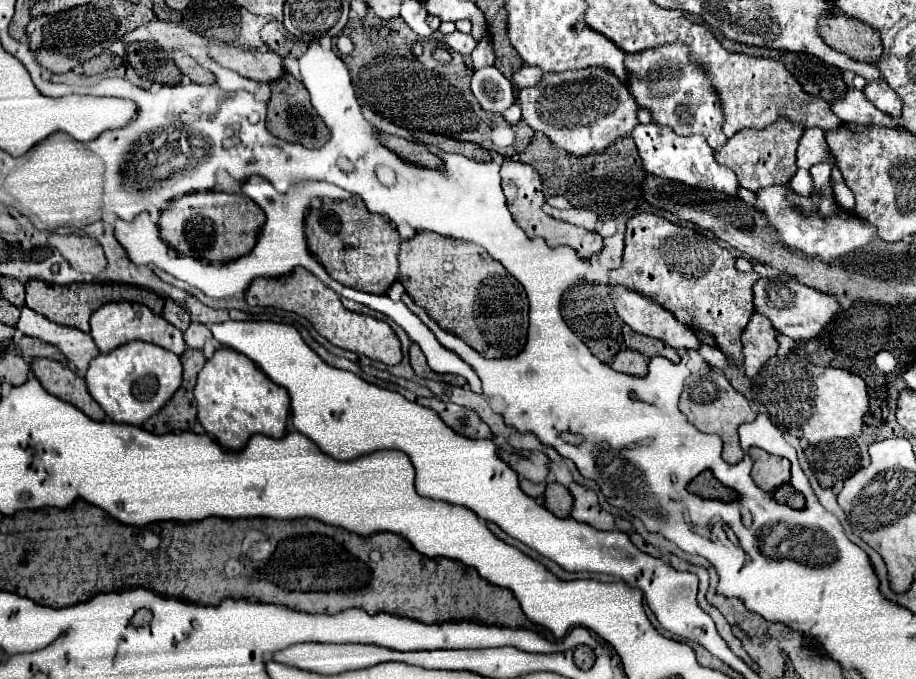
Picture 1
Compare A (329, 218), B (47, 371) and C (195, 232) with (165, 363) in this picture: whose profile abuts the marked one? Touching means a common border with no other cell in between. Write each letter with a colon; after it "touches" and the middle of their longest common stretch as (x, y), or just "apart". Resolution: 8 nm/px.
A: apart
B: touches (94, 398)
C: apart

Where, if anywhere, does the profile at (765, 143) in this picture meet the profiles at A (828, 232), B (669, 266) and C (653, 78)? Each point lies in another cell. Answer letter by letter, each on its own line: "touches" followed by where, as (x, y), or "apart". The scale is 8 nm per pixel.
A: touches (771, 184)
B: apart
C: touches (722, 146)

